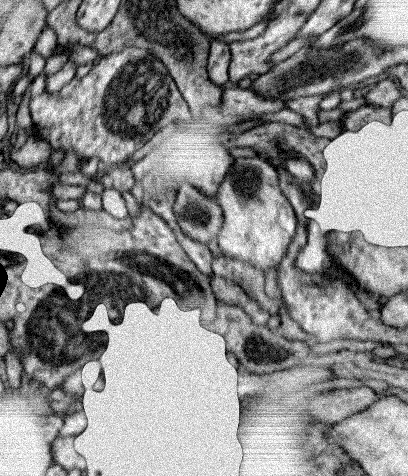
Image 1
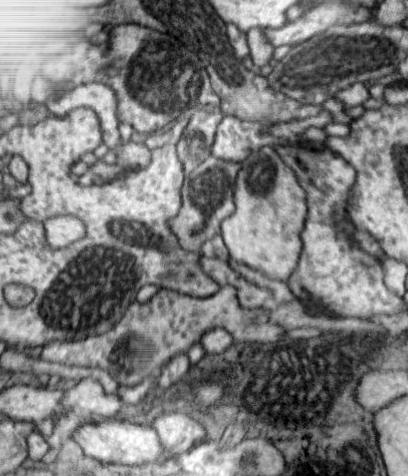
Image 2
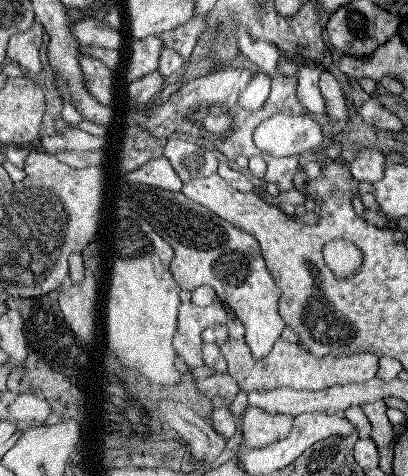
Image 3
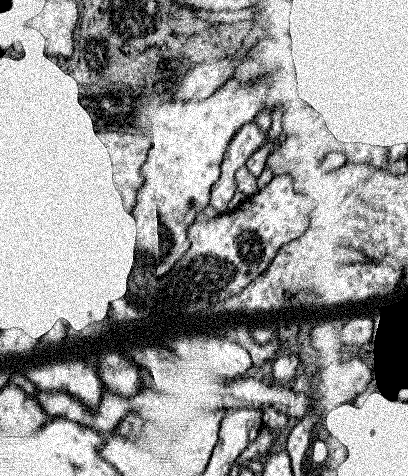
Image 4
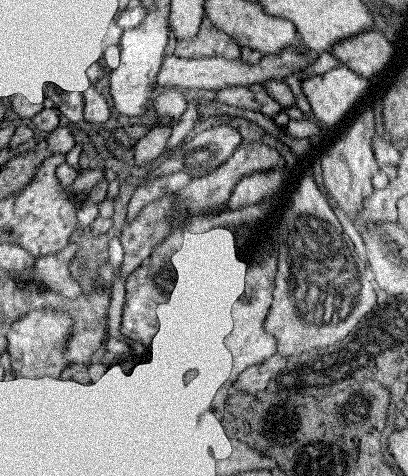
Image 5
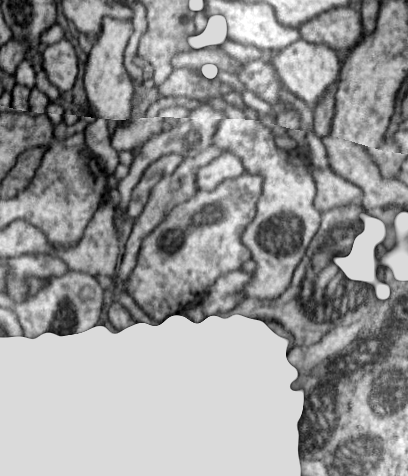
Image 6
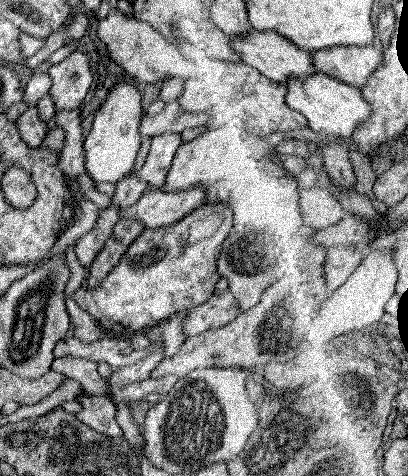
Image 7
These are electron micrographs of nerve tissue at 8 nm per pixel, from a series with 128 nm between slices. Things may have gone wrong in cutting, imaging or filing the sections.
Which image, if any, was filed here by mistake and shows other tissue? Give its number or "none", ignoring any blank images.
none

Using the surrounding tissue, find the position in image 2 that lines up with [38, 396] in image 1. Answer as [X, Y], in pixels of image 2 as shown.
[42, 365]

